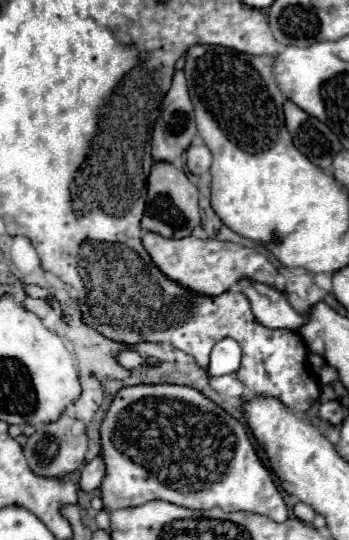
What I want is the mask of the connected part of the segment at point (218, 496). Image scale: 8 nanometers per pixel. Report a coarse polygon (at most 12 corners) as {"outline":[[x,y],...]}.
{"outline":[[192,386],[122,388],[104,510],[286,520],[246,428]]}

